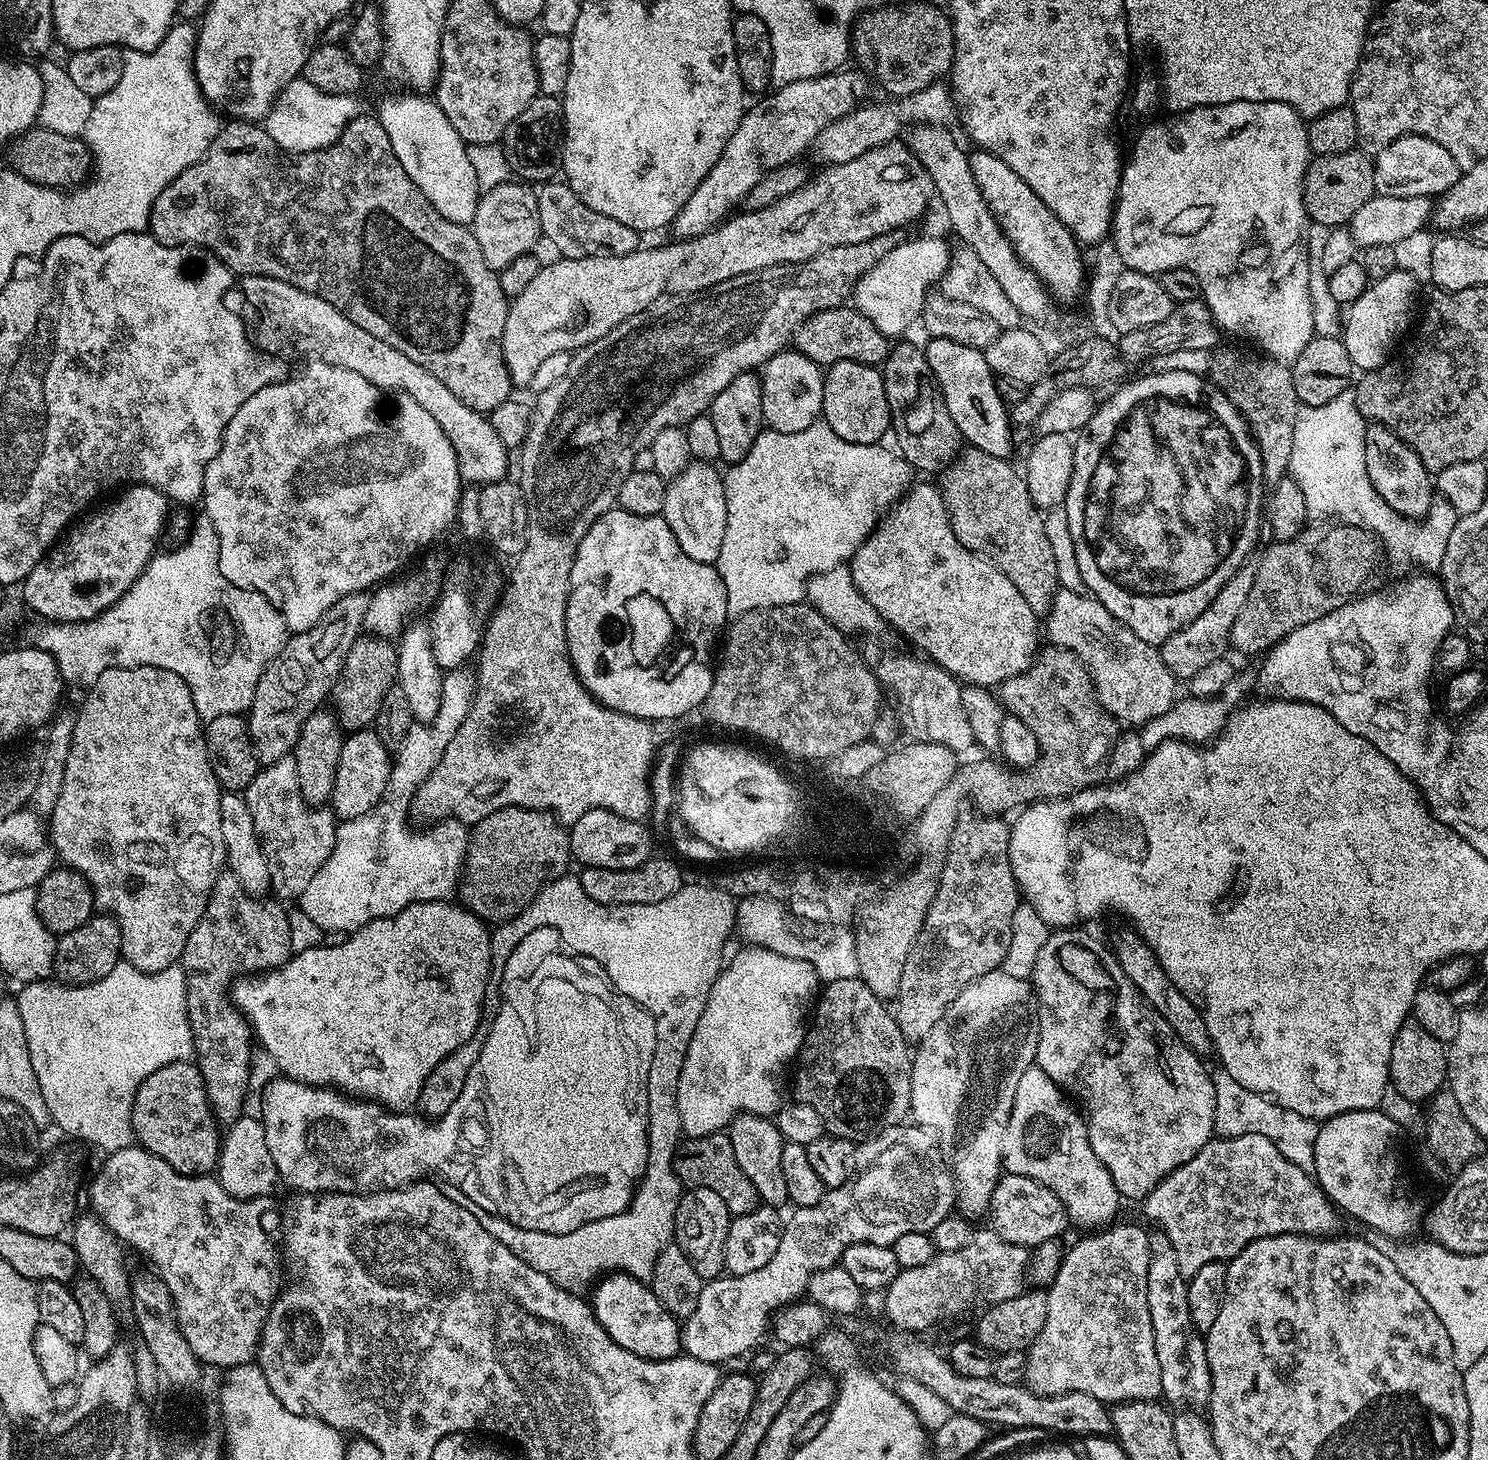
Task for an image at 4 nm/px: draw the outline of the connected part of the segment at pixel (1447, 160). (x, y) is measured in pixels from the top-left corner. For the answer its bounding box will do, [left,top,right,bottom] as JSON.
[1374,136,1462,198]

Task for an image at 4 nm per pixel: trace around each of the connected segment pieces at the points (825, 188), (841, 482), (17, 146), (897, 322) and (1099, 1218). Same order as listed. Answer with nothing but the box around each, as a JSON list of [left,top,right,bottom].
[[502,142,934,386],[715,422,914,618],[7,126,94,190],[854,236,950,338],[1002,1067,1120,1230]]

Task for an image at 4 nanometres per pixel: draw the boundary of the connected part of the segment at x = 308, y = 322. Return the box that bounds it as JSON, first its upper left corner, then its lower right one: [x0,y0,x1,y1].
[239,276,510,486]

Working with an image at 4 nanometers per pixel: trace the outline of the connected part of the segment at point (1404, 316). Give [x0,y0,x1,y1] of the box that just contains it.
[1342,270,1418,373]

